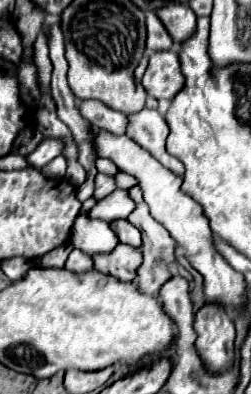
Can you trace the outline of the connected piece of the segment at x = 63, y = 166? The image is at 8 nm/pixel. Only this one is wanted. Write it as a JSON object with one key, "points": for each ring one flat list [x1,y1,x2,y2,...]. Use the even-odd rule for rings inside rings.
{"points":[[55,157,51,163,47,163,41,173,47,178,62,178,65,176,67,169,67,160,65,157]]}

